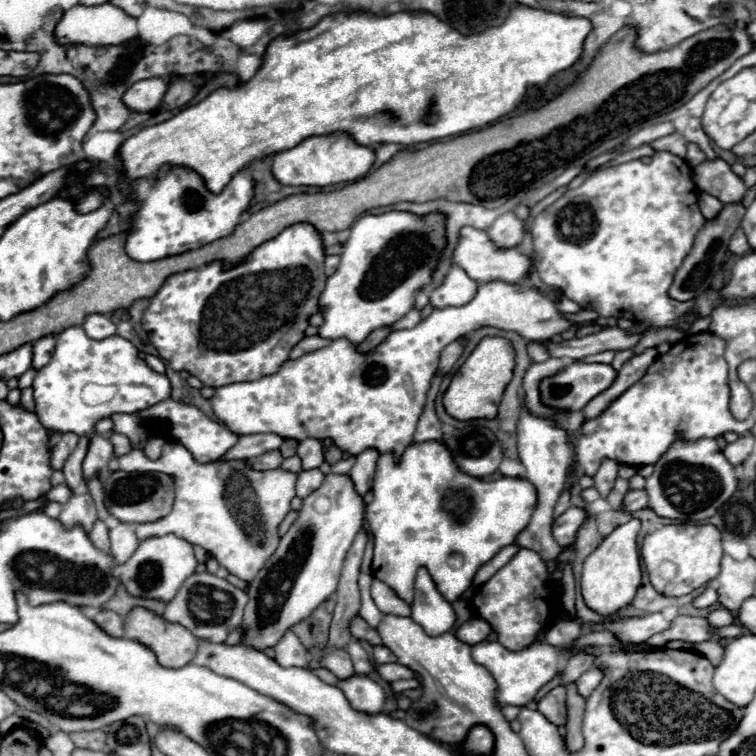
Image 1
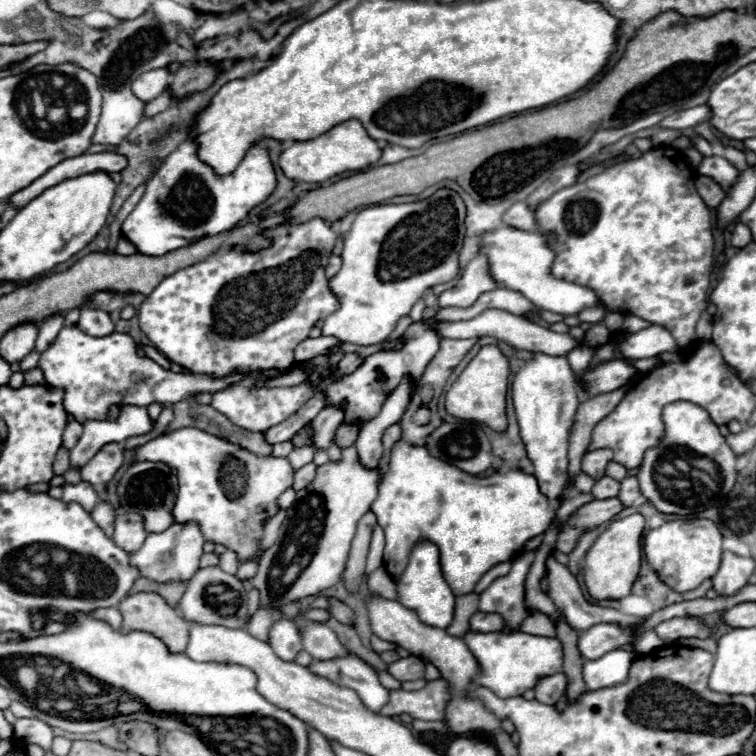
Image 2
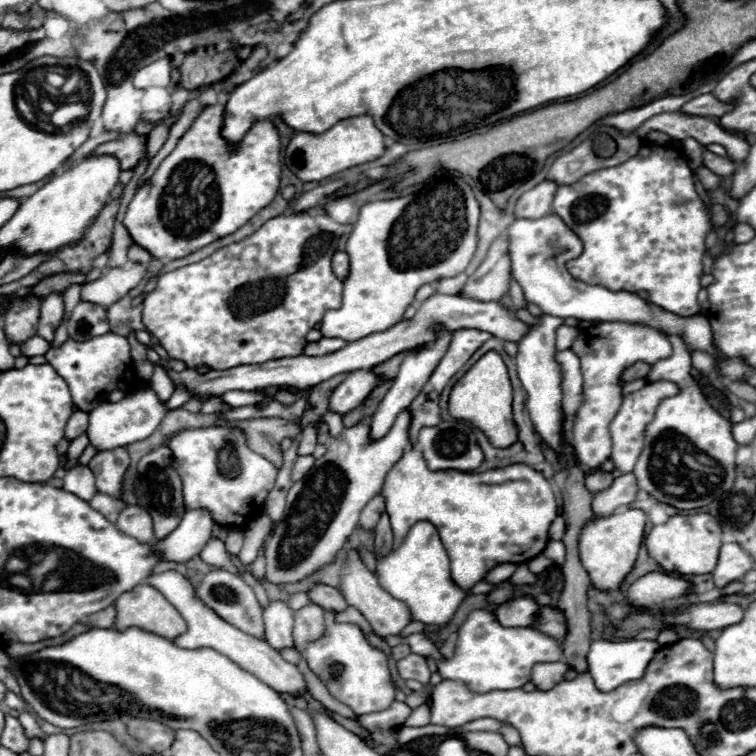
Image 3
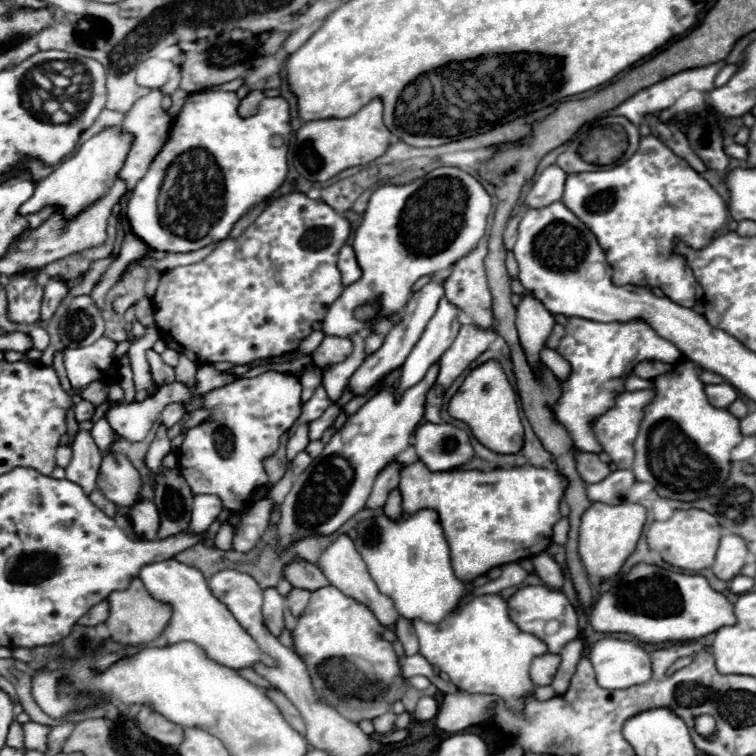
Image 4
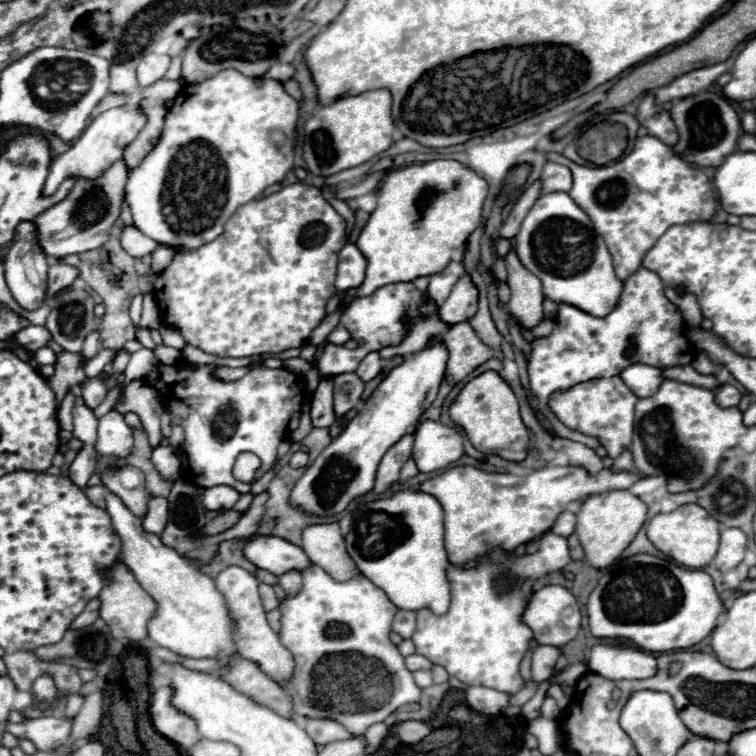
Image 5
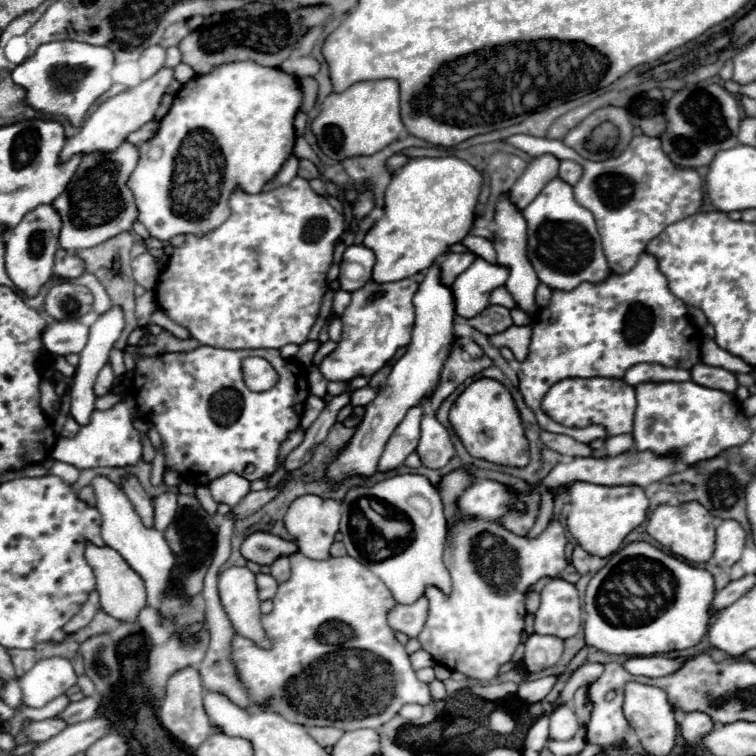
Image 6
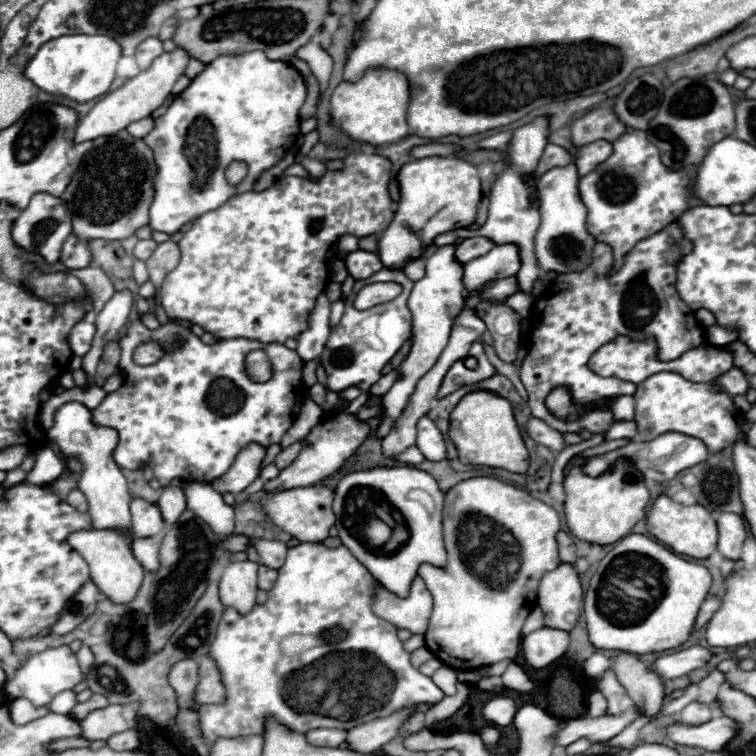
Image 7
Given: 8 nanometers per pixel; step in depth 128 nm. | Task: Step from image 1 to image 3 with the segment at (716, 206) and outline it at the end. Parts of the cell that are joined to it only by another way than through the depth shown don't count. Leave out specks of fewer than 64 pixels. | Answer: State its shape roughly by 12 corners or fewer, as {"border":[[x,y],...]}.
{"border":[[702,166],[696,174],[704,190],[716,190],[720,178]]}

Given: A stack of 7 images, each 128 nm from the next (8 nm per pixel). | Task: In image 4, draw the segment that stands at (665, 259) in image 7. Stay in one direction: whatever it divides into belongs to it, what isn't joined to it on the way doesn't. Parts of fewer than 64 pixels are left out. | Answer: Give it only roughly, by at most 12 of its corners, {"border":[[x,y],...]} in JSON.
{"border":[[568,318],[556,418],[580,452],[644,360],[682,352],[644,322]]}

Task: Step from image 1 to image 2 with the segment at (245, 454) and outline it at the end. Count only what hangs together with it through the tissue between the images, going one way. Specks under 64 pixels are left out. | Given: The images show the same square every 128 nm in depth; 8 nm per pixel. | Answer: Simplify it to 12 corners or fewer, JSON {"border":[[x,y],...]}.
{"border":[[322,392],[300,412],[264,432],[274,446],[290,440],[324,406]]}

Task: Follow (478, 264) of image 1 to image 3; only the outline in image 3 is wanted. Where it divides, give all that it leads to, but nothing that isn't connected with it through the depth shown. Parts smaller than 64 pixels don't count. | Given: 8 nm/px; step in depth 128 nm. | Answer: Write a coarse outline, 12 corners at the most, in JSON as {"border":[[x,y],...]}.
{"border":[[556,214],[514,220],[510,274],[544,314],[624,320],[714,354],[704,314],[574,280],[578,236]]}

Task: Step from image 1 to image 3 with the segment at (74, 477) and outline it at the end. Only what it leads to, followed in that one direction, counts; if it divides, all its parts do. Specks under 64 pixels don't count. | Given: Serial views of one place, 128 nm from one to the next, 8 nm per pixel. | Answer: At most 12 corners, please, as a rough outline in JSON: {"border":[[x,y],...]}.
{"border":[[142,388],[92,410],[96,450],[148,438],[168,412]]}

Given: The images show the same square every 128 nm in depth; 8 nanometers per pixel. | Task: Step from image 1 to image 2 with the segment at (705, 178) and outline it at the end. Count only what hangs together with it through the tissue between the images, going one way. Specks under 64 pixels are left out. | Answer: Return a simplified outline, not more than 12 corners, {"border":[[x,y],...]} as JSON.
{"border":[[704,158],[696,170],[724,192],[740,172],[726,158]]}

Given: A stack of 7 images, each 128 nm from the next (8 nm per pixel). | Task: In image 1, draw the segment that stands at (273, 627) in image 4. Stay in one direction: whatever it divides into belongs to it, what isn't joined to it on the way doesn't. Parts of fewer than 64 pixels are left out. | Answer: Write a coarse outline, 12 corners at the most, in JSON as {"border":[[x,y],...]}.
{"border":[[294,632],[276,644],[276,662],[284,668],[308,668],[310,652]]}

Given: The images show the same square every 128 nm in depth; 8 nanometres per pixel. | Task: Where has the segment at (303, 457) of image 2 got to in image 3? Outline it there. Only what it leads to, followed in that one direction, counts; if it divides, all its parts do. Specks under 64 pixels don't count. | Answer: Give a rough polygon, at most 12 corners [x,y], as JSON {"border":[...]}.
{"border":[[316,424],[304,428],[298,456],[310,456],[316,448]]}

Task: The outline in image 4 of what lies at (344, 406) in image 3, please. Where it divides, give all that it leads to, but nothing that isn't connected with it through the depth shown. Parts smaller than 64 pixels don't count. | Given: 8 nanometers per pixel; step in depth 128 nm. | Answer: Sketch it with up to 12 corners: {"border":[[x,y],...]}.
{"border":[[426,284],[398,312],[382,348],[348,378],[366,394],[400,368],[436,312],[444,288]]}

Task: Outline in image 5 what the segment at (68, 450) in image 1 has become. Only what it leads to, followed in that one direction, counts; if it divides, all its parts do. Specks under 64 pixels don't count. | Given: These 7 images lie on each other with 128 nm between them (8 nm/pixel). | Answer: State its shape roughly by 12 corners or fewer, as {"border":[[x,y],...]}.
{"border":[[102,376],[82,386],[84,406],[90,410],[106,398]]}

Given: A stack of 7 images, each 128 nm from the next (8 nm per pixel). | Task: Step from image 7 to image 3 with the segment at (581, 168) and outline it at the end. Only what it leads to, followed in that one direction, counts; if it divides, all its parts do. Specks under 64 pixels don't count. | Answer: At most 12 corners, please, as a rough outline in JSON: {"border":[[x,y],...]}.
{"border":[[556,184],[524,192],[514,216],[536,220],[552,212]]}

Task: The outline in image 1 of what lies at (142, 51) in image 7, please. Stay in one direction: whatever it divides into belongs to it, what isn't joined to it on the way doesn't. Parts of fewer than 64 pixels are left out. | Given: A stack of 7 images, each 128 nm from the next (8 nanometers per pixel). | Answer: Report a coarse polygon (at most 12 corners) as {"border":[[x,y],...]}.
{"border":[[162,78],[140,80],[122,102],[132,112],[150,112],[168,84]]}

